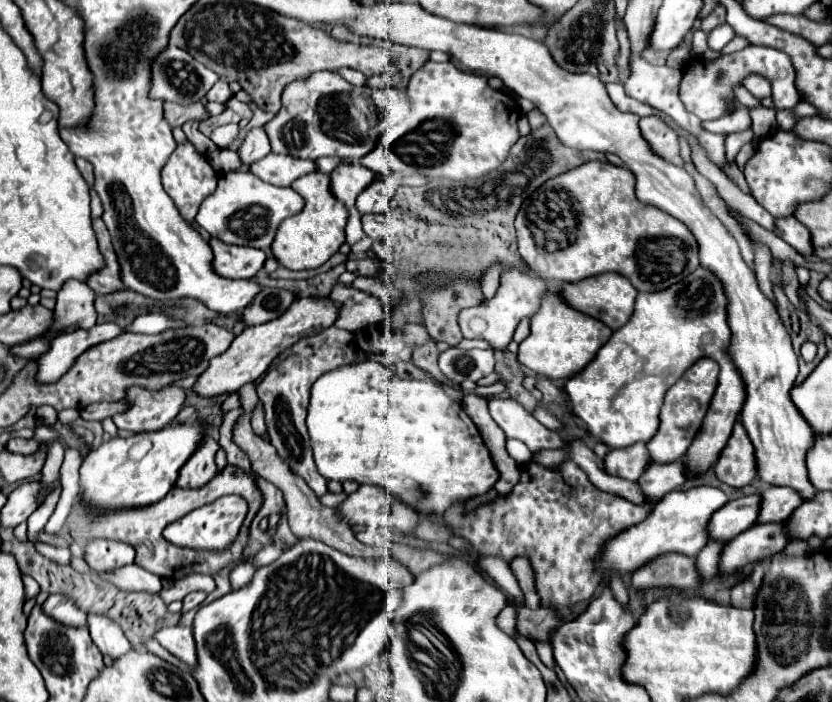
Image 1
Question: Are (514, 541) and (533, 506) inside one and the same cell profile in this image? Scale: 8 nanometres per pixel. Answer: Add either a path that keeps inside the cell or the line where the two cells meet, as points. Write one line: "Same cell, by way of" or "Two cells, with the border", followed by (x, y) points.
Same cell, by way of (524, 508)

